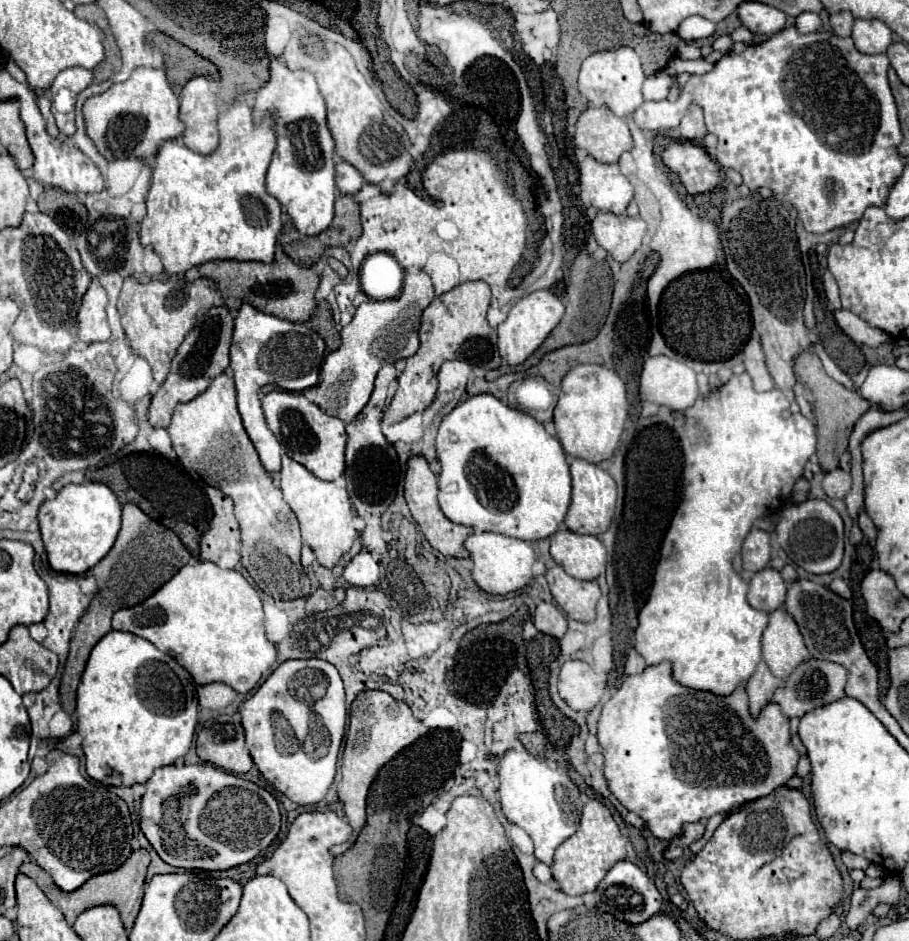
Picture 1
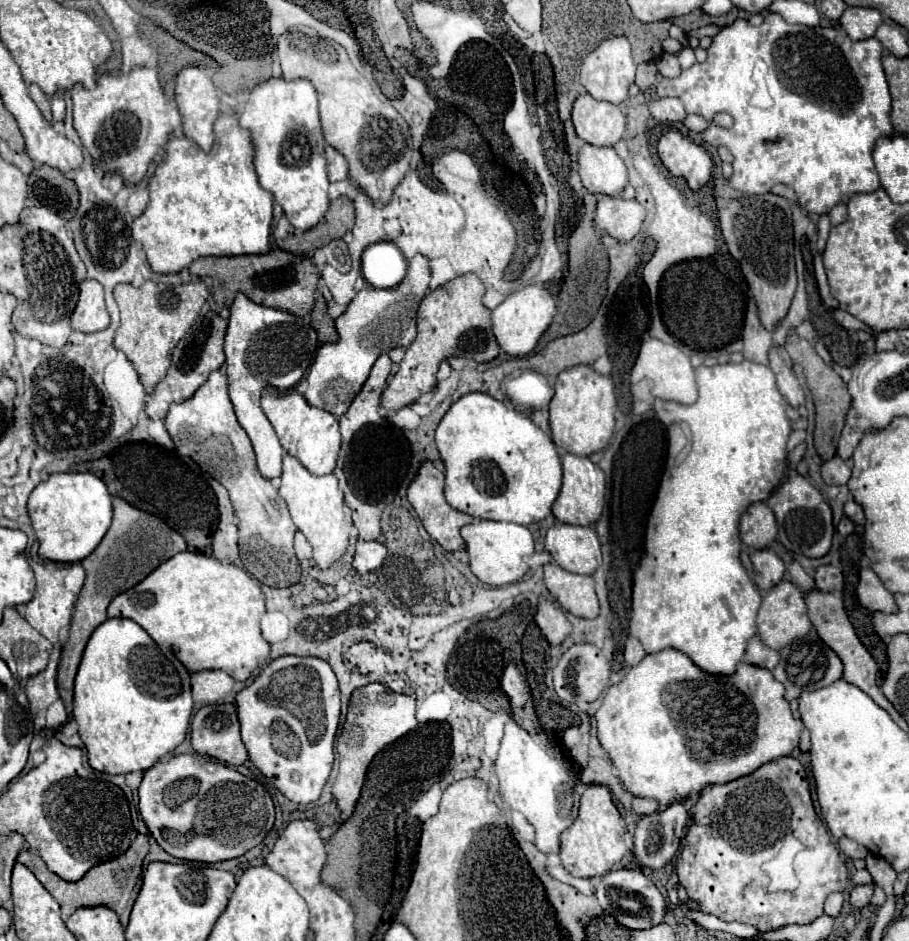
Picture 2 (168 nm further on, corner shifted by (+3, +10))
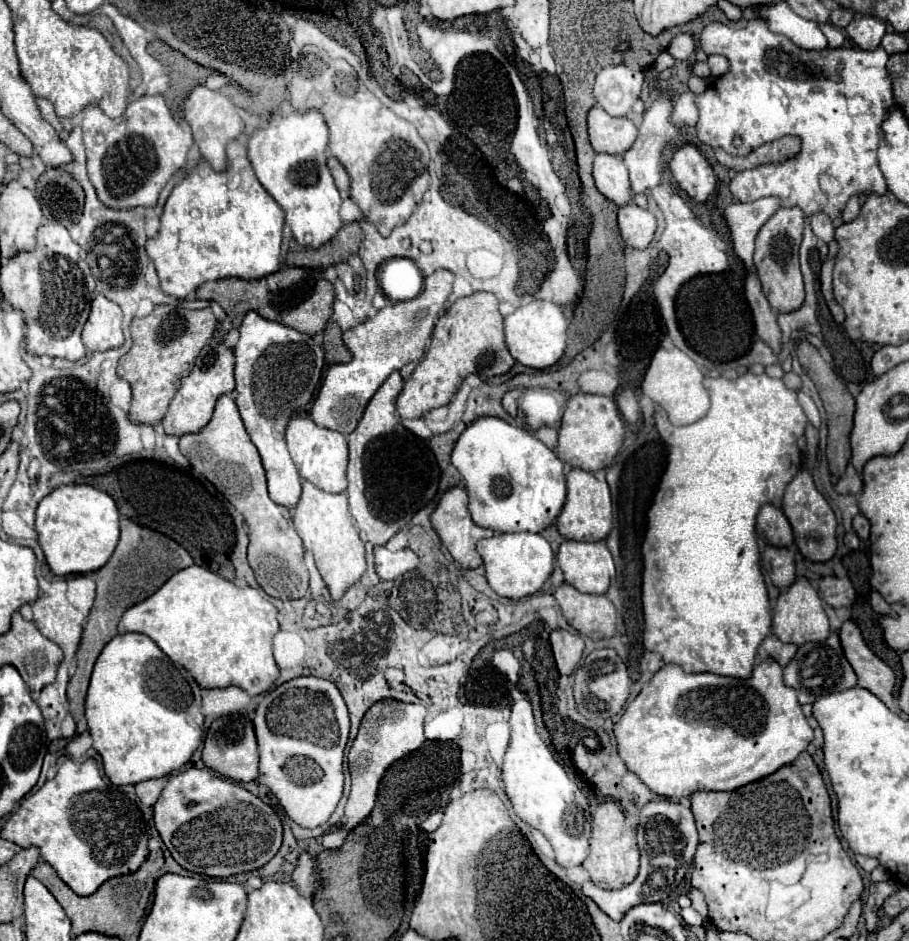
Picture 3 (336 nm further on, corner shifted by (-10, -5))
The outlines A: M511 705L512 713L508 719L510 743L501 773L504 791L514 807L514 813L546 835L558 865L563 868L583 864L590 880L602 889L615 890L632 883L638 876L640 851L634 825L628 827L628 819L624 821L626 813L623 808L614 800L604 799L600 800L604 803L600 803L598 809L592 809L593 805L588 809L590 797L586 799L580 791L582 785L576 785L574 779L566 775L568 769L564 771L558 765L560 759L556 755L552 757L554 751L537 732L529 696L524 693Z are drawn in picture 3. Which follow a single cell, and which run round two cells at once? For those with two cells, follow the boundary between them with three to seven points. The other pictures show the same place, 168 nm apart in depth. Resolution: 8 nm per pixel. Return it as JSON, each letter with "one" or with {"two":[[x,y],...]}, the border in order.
{"A":{"two":[[593,809],[590,816],[588,853],[582,861],[583,863]]}}

